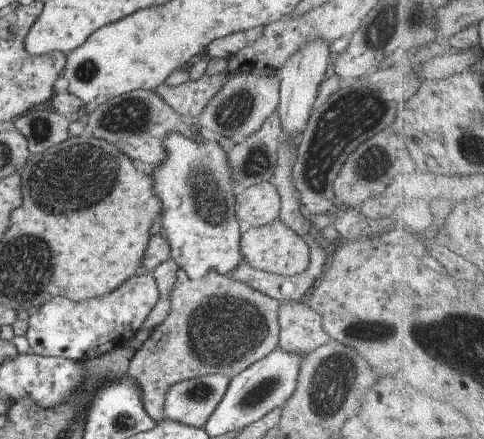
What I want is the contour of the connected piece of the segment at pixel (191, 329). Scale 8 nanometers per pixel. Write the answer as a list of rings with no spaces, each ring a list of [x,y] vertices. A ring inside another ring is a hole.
[[[178,269],[173,288],[169,292],[169,308],[163,322],[152,329],[141,347],[129,360],[127,375],[137,382],[141,390],[141,406],[145,414],[153,421],[159,420],[163,414],[165,392],[171,384],[181,380],[205,374],[223,374],[227,377],[236,376],[251,364],[265,358],[276,347],[278,342],[278,309],[277,300],[260,294],[247,284],[230,276],[222,276],[215,272],[198,280],[189,280],[185,272]]]

